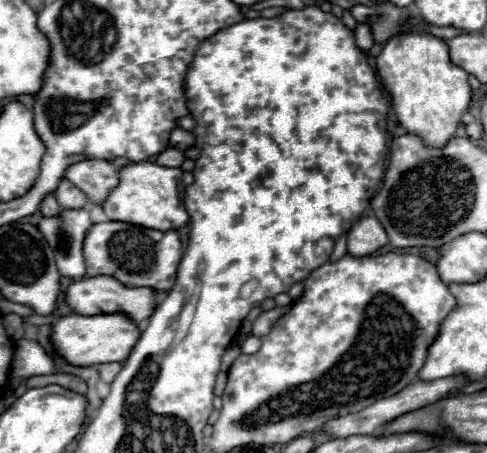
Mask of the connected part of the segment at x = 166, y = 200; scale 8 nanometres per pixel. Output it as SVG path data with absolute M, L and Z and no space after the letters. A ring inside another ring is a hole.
M132 162L120 168L120 182L108 192L102 210L108 220L130 222L154 230L176 230L188 222L186 208L180 198L178 180L182 178L180 168L164 168L154 162Z

